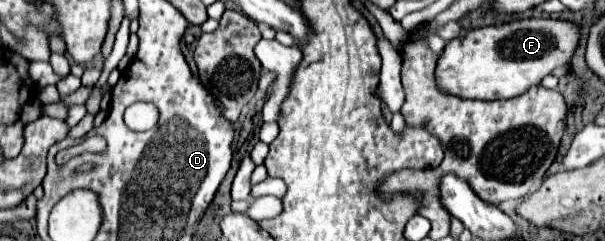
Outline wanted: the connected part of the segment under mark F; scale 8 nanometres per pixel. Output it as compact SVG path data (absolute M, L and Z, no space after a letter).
M530 18L530 20L516 20L498 26L486 26L478 30L470 30L464 36L450 40L436 62L436 86L444 94L454 94L458 98L468 100L502 100L514 98L528 90L530 86L540 84L544 76L552 70L566 66L572 58L572 52L578 44L578 28L572 22L550 20L550 18Z

